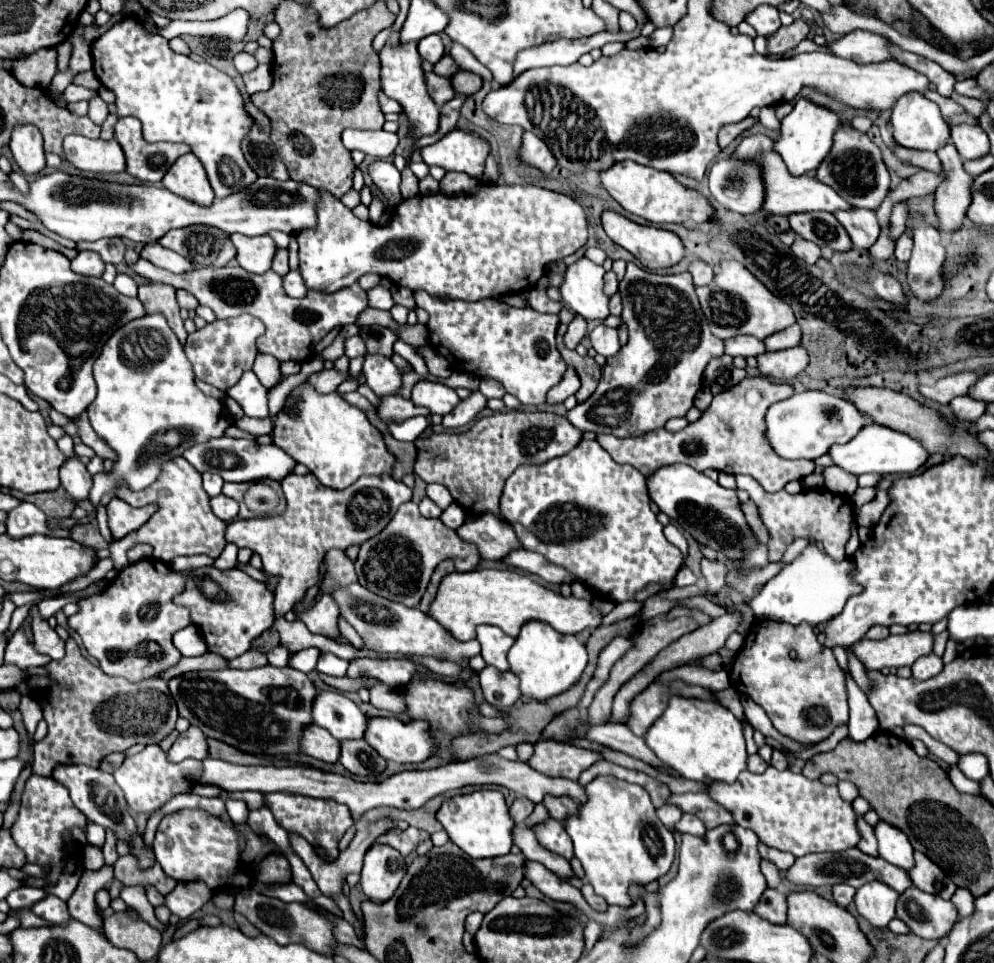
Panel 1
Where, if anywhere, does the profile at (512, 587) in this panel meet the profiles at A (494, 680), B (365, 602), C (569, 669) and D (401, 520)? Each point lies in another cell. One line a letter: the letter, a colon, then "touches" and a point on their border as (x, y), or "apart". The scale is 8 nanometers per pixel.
A: apart
B: touches (447, 630)
C: touches (545, 623)
D: touches (465, 571)

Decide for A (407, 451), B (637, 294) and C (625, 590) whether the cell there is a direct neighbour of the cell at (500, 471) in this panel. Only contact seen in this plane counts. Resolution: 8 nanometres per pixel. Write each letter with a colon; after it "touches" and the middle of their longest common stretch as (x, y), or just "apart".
A: touches (415, 458)
B: touches (573, 424)
C: touches (530, 464)

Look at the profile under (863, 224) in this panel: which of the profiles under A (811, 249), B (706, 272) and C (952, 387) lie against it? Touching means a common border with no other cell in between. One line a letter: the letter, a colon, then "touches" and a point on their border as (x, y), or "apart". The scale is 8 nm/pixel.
A: apart
B: apart
C: apart

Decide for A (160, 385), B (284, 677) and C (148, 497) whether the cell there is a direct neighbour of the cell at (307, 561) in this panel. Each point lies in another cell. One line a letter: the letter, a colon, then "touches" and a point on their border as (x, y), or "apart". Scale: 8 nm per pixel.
A: apart
B: apart
C: touches (225, 533)

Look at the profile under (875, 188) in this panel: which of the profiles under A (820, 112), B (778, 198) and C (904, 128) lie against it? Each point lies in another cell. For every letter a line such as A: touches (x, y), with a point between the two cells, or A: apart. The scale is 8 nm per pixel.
A: touches (831, 147)
B: touches (834, 190)
C: apart

